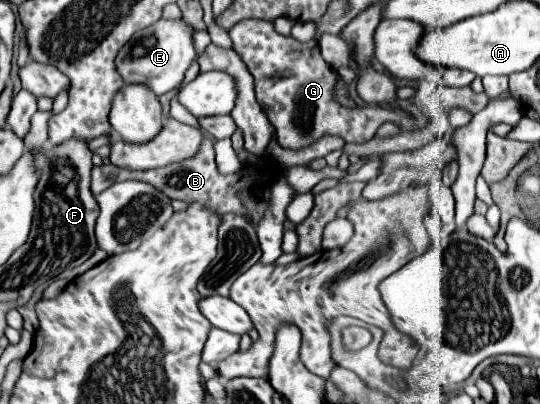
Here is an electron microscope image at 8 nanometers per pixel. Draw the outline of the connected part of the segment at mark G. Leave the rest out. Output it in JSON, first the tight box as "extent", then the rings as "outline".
{"extent":[229,20,417,150],"outline":[[[243,20],[229,30],[235,52],[245,62],[247,70],[255,78],[255,94],[263,112],[277,130],[279,144],[289,150],[301,150],[315,144],[323,136],[339,136],[347,144],[363,144],[371,140],[383,122],[395,122],[403,130],[417,128],[403,110],[365,106],[347,108],[335,100],[335,86],[339,82],[337,72],[327,66],[319,52],[317,40],[299,42],[293,36],[281,36],[275,32],[273,22]]]}

